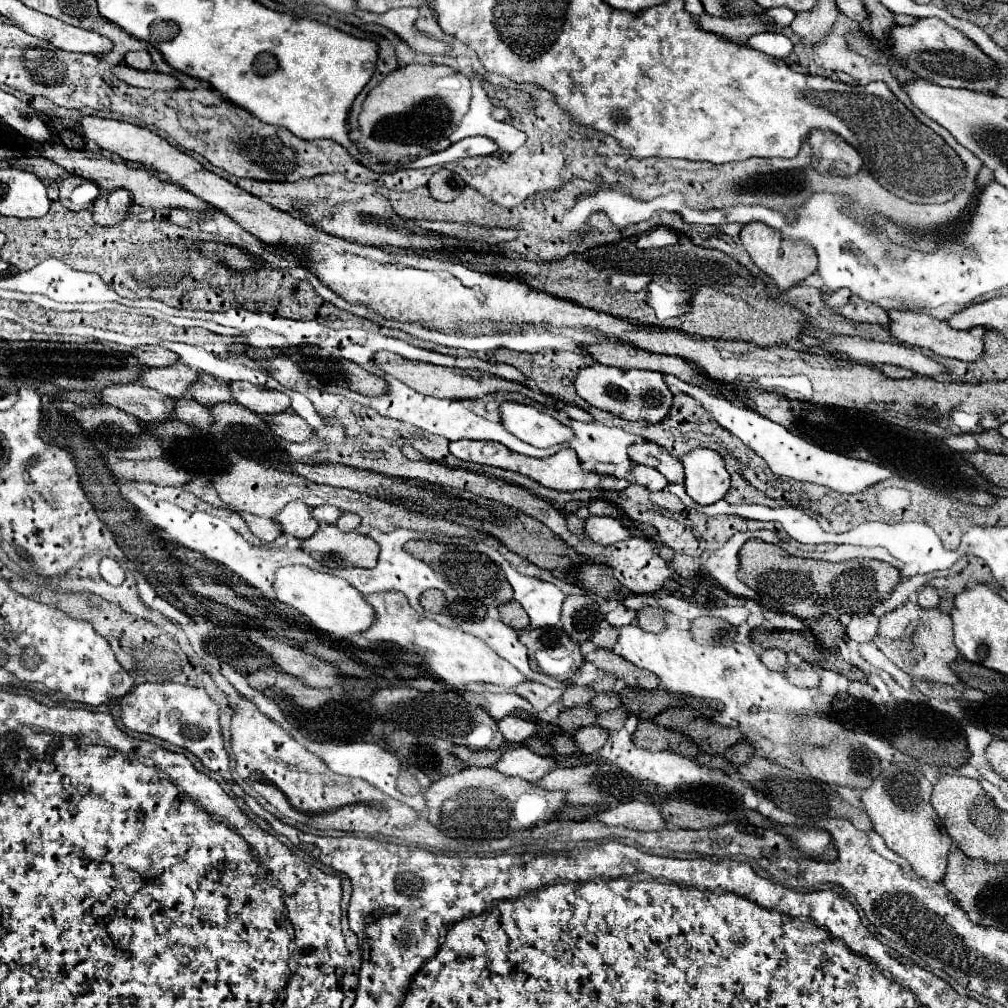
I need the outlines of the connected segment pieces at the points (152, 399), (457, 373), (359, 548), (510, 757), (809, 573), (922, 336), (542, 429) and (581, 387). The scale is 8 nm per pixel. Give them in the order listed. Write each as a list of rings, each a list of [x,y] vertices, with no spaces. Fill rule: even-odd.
[[[141,384],[109,386],[101,392],[101,400],[127,414],[133,414],[141,422],[163,422],[173,416],[175,400]]]
[[[377,352],[373,356],[373,364],[413,388],[415,392],[433,396],[433,398],[449,398],[449,400],[461,400],[461,398],[483,398],[485,394],[497,392],[497,390],[519,390],[527,394],[533,400],[539,400],[539,390],[531,390],[519,382],[511,382],[505,378],[499,378],[495,374],[485,374],[481,370],[461,370],[461,368],[447,368],[447,366],[437,366],[437,364],[427,364],[427,362],[415,362],[415,360],[405,360],[393,352]]]
[[[321,524],[319,530],[301,542],[301,548],[329,568],[375,568],[379,544],[359,532],[341,532],[335,524]]]
[[[511,746],[503,750],[501,760],[493,768],[507,776],[521,776],[529,782],[539,782],[545,774],[557,768],[557,762],[531,752],[527,746]]]
[[[751,540],[741,550],[739,580],[751,586],[763,600],[761,604],[775,610],[787,612],[797,618],[817,618],[823,614],[869,614],[879,602],[883,602],[893,588],[901,582],[901,574],[887,562],[879,560],[845,560],[845,562],[825,562],[825,560],[805,560],[791,556],[777,548],[775,544],[765,544],[763,540]]]
[[[889,310],[889,318],[891,318],[891,326],[889,326],[891,336],[895,336],[899,342],[905,342],[909,346],[927,348],[941,358],[955,358],[955,360],[967,360],[967,362],[975,362],[985,356],[983,336],[987,330],[983,326],[977,326],[971,330],[953,330],[943,320],[935,320],[931,316],[909,312],[909,310]]]
[[[507,400],[499,406],[499,414],[501,424],[505,426],[507,432],[537,448],[549,448],[555,444],[569,442],[573,438],[573,432],[567,426],[557,422],[549,414],[539,412],[531,404]]]
[[[591,364],[579,370],[575,378],[577,394],[591,406],[607,410],[623,420],[645,420],[649,424],[659,424],[667,418],[673,406],[673,394],[663,382],[663,374],[651,370],[621,370],[603,364]]]

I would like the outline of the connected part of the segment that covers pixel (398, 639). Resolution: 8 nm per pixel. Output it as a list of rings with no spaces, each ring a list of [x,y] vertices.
[[[397,590],[377,592],[377,594],[365,596],[365,600],[369,606],[375,608],[375,622],[365,632],[361,632],[361,636],[369,642],[393,642],[393,644],[399,644],[401,648],[407,648],[409,652],[421,654],[433,678],[443,680],[453,688],[463,688],[469,682],[491,682],[491,684],[511,688],[527,680],[515,666],[511,666],[501,656],[497,656],[479,638],[457,628],[445,628],[429,618],[419,616],[409,606],[403,592],[397,592]]]

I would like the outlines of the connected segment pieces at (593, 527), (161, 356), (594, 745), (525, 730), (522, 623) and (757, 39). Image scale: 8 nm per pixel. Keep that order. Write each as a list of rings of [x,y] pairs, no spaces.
[[[587,516],[585,532],[589,534],[589,538],[593,542],[603,544],[603,546],[631,538],[629,530],[619,520],[603,518],[603,516]]]
[[[139,346],[133,350],[133,356],[137,356],[139,362],[143,362],[145,366],[151,366],[151,368],[171,366],[171,364],[179,362],[179,356],[163,346]]]
[[[585,726],[585,728],[579,728],[573,738],[575,738],[577,746],[581,748],[581,752],[595,754],[595,752],[599,752],[599,748],[605,746],[609,732],[601,726]]]
[[[507,716],[503,720],[497,722],[499,724],[499,730],[503,732],[505,740],[511,742],[511,744],[521,744],[523,740],[531,738],[535,732],[537,732],[537,724],[535,722],[527,722],[527,720],[521,720],[521,718],[515,718],[515,716]]]
[[[515,600],[499,606],[499,618],[501,618],[505,624],[509,624],[511,628],[515,628],[515,630],[525,630],[525,628],[529,626],[529,616],[527,616],[527,612],[525,612],[523,606],[519,606],[519,602],[515,602]]]
[[[765,32],[765,34],[755,34],[745,42],[749,48],[761,50],[773,58],[787,58],[793,52],[793,42],[785,36],[785,34],[773,34],[773,32]]]

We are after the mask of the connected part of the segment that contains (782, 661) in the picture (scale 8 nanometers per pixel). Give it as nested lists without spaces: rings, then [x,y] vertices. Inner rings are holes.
[[[765,650],[761,654],[761,662],[765,666],[769,666],[771,670],[775,670],[775,672],[785,672],[787,664],[789,664],[787,662],[787,654],[781,652],[781,650]]]

